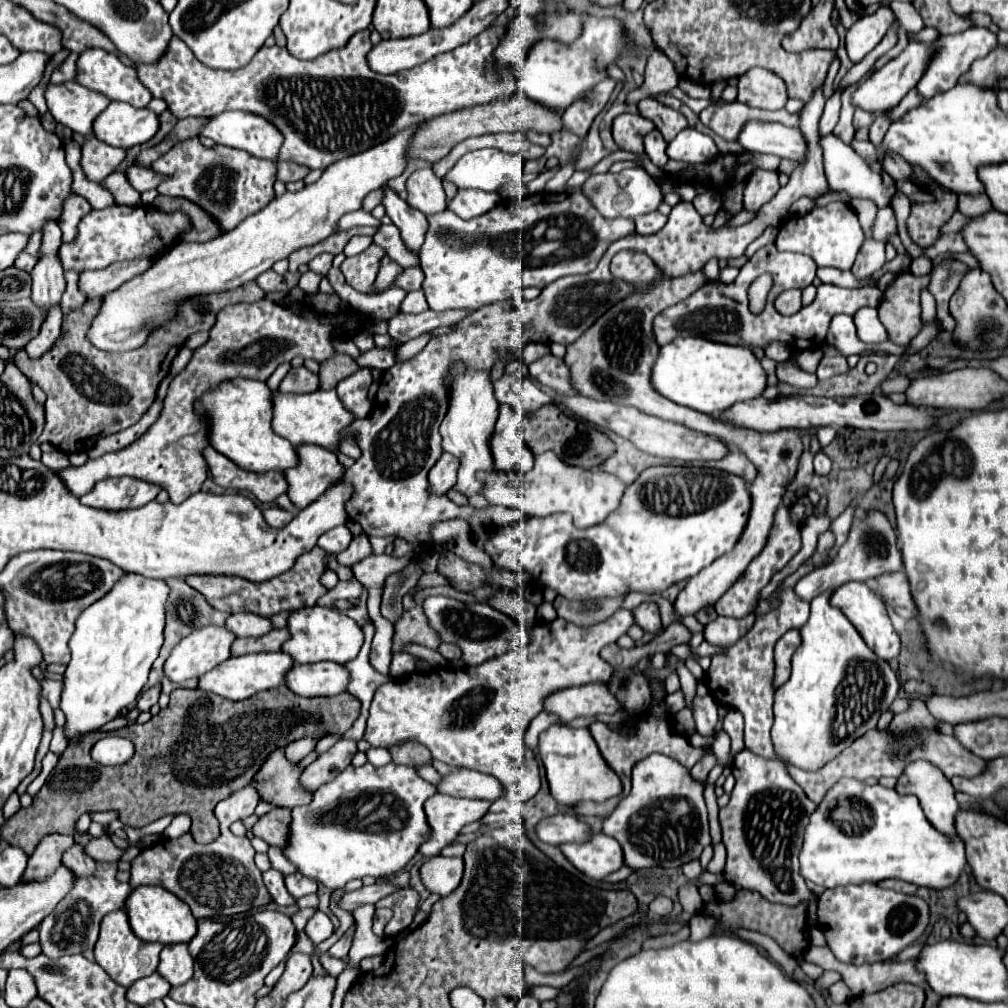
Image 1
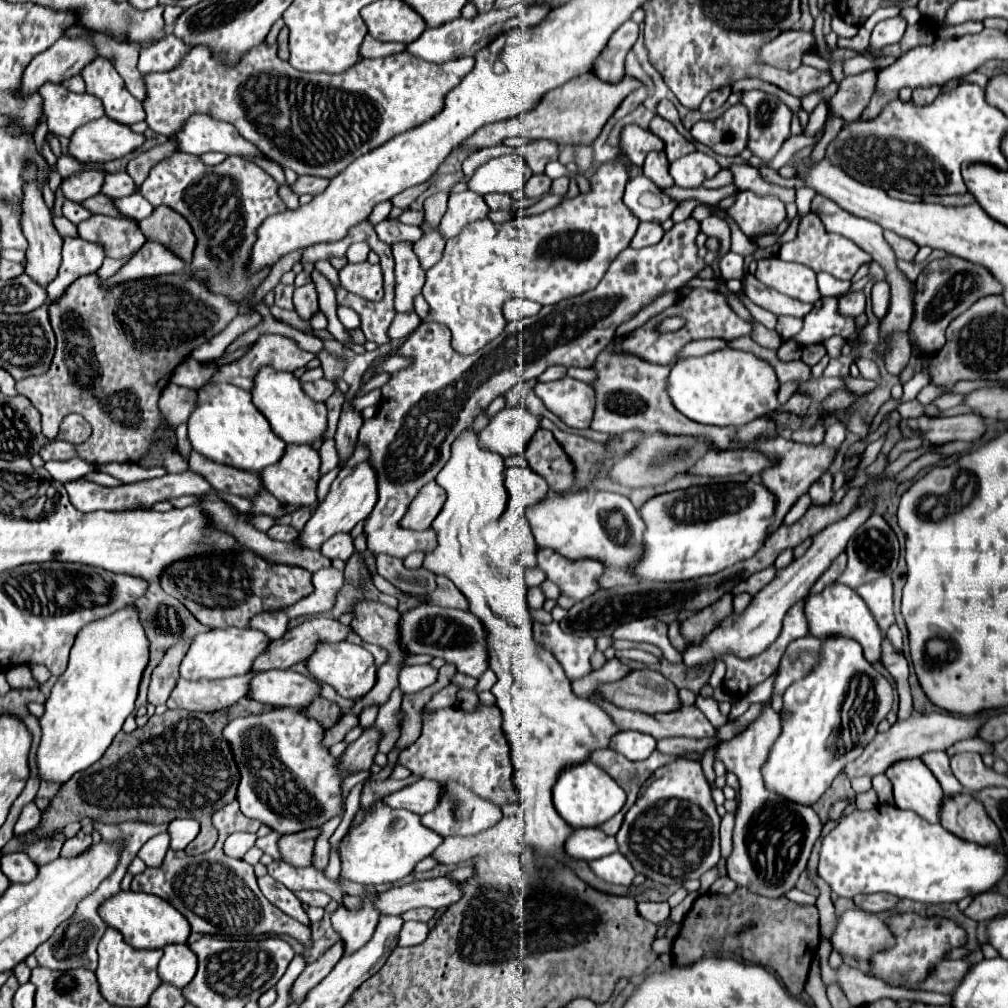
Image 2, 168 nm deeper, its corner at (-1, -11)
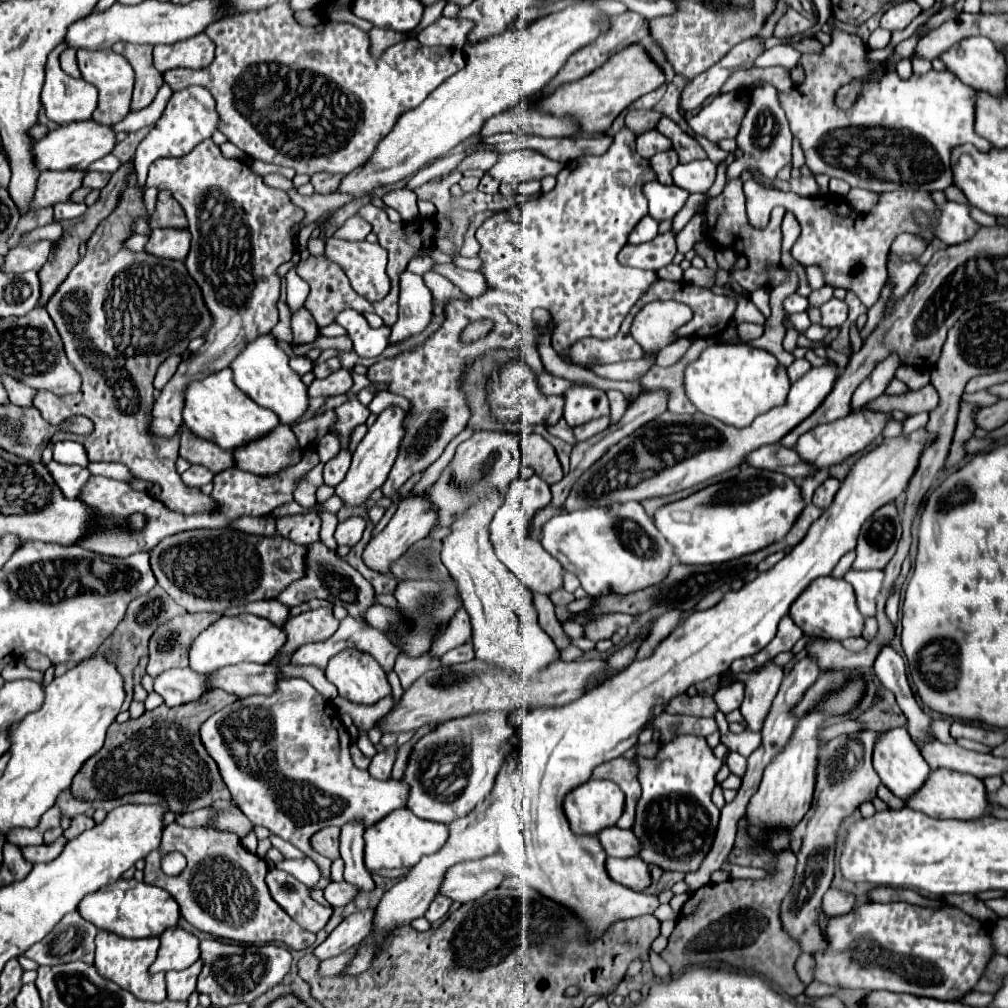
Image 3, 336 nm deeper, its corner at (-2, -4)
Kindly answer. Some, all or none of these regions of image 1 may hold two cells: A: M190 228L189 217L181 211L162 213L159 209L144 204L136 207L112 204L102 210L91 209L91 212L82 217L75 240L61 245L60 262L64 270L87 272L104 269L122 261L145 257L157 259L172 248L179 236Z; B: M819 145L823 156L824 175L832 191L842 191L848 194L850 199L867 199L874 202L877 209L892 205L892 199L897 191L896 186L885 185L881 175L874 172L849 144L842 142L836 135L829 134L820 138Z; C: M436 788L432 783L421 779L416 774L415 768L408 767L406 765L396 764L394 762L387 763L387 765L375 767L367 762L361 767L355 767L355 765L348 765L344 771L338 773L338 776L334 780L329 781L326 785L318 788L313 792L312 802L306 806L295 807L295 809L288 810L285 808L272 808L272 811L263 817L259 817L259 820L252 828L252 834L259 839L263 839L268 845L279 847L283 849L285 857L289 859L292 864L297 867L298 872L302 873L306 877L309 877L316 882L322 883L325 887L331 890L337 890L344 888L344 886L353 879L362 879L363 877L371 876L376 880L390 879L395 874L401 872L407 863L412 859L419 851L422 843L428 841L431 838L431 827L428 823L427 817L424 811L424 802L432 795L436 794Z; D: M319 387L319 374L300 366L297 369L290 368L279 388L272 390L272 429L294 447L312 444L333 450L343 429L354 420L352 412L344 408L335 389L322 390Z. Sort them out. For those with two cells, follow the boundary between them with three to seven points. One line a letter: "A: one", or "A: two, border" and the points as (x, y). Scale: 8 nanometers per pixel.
A: one
B: one
C: two, border (291, 810), (287, 844), (282, 848)
D: two, border (279, 388), (282, 392), (305, 393), (319, 388)

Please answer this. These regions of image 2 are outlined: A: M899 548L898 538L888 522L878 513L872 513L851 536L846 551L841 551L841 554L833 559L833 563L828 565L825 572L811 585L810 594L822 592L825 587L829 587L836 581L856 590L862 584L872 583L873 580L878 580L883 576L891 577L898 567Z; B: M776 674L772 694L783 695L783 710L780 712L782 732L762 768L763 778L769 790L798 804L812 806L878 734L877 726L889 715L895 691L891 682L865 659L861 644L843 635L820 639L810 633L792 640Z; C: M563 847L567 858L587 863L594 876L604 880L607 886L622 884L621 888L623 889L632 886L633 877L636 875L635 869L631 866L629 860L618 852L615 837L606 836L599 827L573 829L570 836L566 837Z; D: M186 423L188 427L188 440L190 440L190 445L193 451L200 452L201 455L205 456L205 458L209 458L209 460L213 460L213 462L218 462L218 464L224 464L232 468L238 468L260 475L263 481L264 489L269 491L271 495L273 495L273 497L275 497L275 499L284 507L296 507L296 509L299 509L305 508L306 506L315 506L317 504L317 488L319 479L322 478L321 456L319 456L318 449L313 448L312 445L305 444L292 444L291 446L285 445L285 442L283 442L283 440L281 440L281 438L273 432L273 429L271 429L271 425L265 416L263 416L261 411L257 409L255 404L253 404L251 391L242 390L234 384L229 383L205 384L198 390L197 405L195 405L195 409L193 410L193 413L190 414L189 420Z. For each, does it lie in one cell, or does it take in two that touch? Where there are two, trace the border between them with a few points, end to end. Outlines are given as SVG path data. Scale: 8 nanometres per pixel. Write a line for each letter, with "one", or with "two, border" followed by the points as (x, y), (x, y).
A: two, border (846, 551), (846, 564), (836, 578), (837, 580)
B: two, border (821, 639), (813, 664), (807, 672), (794, 680), (784, 690), (783, 694)
C: two, border (617, 851), (615, 850), (612, 853), (596, 857), (587, 864)
D: two, border (286, 445), (284, 453), (280, 458), (271, 466), (267, 466), (259, 474)

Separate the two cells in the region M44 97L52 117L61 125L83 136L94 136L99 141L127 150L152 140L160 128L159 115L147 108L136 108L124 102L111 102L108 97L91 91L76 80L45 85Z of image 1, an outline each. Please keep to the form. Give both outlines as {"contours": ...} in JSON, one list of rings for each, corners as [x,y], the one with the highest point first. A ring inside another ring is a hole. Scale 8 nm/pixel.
{"contours":[[[[76,80],[45,85],[44,97],[52,117],[61,125],[83,136],[91,136],[92,123],[111,101]]],[[[111,102],[92,123],[91,136],[127,150],[152,140],[160,128],[159,115],[147,108]]]]}

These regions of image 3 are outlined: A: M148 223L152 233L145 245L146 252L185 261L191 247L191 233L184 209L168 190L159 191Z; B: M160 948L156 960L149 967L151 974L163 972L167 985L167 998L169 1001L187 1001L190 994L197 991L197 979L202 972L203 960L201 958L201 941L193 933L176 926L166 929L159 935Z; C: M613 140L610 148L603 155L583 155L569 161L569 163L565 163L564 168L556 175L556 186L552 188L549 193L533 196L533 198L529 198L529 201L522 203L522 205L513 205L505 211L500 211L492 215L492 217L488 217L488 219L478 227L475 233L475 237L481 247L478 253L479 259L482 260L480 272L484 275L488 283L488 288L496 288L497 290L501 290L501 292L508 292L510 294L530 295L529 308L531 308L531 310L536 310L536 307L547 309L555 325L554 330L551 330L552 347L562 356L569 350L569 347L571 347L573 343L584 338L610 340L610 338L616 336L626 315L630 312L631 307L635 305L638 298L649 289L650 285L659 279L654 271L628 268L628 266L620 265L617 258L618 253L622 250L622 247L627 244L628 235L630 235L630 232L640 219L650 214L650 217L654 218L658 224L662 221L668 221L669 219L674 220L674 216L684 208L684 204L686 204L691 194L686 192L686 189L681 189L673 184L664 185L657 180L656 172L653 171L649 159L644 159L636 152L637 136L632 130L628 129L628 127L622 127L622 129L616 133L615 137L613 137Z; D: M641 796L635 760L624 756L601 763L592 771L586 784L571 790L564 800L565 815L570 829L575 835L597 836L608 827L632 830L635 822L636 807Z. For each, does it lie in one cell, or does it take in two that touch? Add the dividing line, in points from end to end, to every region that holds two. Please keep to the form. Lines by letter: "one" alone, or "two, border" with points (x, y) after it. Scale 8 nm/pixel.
A: two, border (186, 228), (157, 227), (152, 230)
B: two, border (200, 958), (198, 957), (185, 968), (169, 970), (164, 973)
C: two, border (656, 180), (649, 180), (642, 187), (649, 213)
D: two, border (591, 778), (611, 780), (621, 788), (624, 806), (616, 825)

